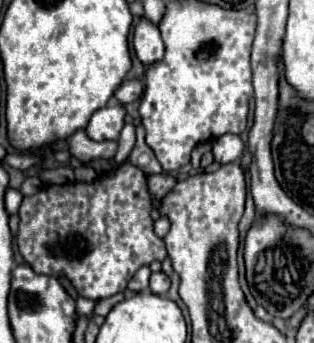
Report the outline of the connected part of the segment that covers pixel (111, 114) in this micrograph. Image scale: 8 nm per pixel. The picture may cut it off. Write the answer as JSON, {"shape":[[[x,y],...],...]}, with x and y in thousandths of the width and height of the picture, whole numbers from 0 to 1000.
{"shape":[[[382,303],[363,309],[331,309],[318,321],[306,321],[274,367],[274,391],[293,408],[376,408],[382,379],[395,367],[395,338],[401,321]]]}

